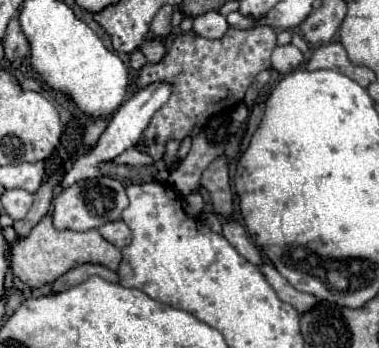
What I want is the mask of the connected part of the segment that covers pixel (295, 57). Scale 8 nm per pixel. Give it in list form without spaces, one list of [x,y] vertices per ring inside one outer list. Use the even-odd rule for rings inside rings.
[[[295,45],[275,47],[271,55],[271,67],[283,75],[295,71],[301,65],[301,61],[303,61],[303,53]]]

